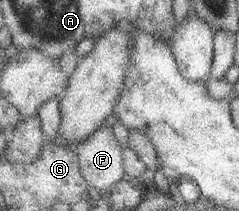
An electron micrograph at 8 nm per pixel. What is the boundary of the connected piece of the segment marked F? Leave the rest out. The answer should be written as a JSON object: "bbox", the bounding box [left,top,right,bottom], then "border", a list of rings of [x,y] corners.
{"bbox":[75,126,123,195],"border":[[[103,126],[87,140],[75,145],[81,169],[99,195],[113,191],[121,180],[123,171],[123,145],[119,145],[111,126]]]}

